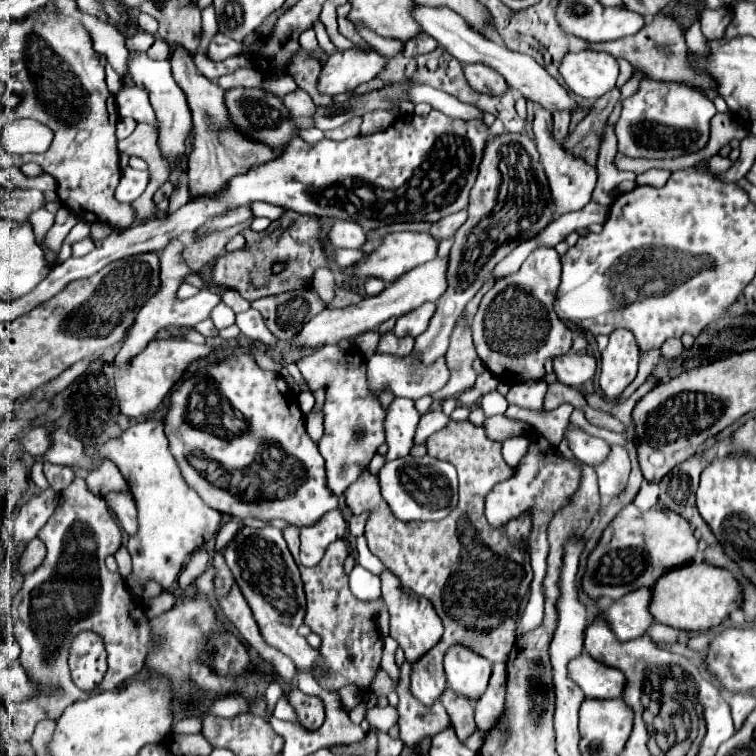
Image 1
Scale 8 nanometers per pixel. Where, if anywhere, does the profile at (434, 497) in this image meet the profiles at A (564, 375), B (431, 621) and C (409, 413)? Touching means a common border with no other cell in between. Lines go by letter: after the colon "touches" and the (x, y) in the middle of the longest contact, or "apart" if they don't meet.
A: apart
B: apart
C: touches (398, 458)

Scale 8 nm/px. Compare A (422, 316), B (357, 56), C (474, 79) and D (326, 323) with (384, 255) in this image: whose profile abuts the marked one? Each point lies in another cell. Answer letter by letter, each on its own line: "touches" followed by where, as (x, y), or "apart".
A: apart
B: apart
C: apart
D: touches (412, 268)

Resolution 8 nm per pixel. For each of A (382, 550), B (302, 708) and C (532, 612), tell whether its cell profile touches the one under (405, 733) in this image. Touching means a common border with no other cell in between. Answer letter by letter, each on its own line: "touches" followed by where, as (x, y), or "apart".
A: touches (412, 693)
B: apart
C: apart

